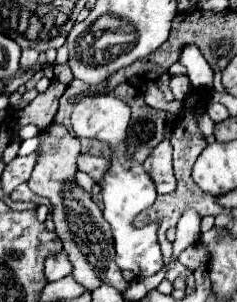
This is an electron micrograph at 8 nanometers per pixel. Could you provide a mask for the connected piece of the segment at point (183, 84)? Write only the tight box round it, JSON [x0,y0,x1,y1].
[170,75,191,101]

